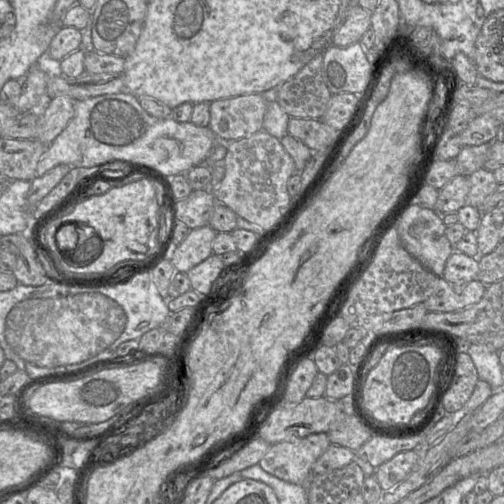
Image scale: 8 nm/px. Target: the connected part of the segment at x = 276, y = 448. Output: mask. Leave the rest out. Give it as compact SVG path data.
M327 433L286 439L272 444L258 465L267 473L292 484L301 485L312 471L312 465L330 446Z

